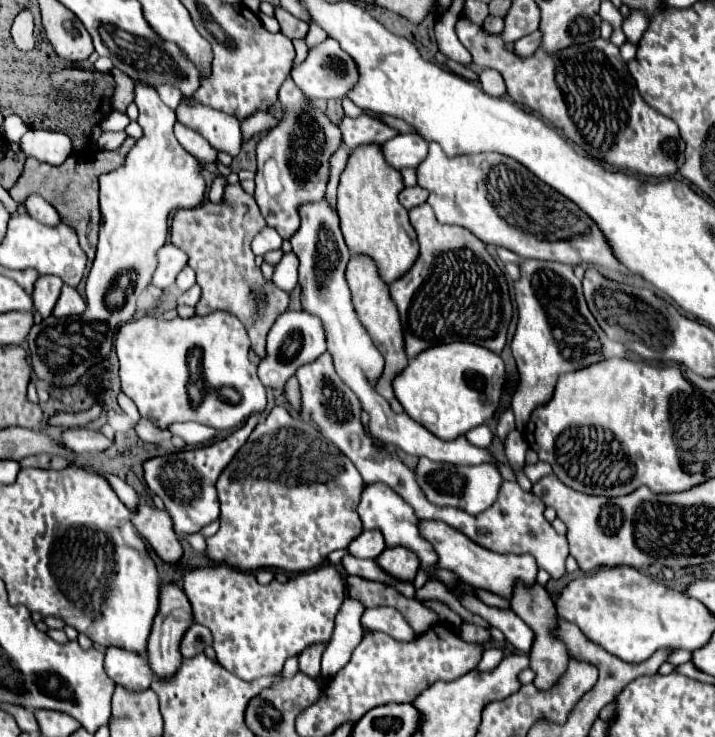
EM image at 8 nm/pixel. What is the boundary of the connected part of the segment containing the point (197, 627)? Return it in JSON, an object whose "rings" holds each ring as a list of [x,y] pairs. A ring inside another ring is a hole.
{"rings":[[[193,624],[183,640],[181,640],[181,654],[185,658],[193,658],[195,654],[201,654],[205,652],[207,646],[213,646],[213,636],[211,636],[211,630],[201,626],[201,624]]]}

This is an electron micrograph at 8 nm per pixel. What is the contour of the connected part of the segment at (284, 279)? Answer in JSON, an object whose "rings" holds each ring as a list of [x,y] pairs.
{"rings":[[[285,252],[281,262],[275,266],[275,274],[273,274],[273,282],[285,290],[291,292],[297,286],[297,266],[299,266],[299,258],[293,252]]]}

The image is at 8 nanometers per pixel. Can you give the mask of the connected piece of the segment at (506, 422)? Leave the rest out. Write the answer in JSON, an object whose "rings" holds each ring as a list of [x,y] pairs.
{"rings":[[[505,410],[505,414],[501,414],[501,418],[499,418],[499,424],[497,424],[497,436],[499,436],[501,444],[505,442],[507,434],[509,434],[511,430],[515,430],[515,420],[513,420],[513,412],[511,412],[511,410]]]}

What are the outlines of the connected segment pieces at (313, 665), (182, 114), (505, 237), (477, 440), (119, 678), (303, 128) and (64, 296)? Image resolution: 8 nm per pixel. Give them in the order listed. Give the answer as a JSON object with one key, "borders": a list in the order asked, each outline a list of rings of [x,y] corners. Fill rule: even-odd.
{"borders":[[[[327,642],[323,644],[311,644],[303,650],[303,654],[299,656],[299,670],[307,676],[319,676],[321,670],[321,654],[325,652]]],[[[183,96],[175,114],[177,122],[197,130],[213,148],[229,152],[231,156],[239,154],[243,134],[239,128],[241,122],[235,120],[235,116],[223,114],[211,106],[203,106],[201,102],[195,102],[193,96]]],[[[431,142],[427,158],[417,166],[417,184],[429,190],[427,202],[435,210],[439,222],[463,226],[485,244],[503,246],[521,258],[551,260],[551,262],[567,264],[571,268],[579,264],[589,264],[589,266],[615,270],[625,276],[635,276],[625,264],[621,264],[615,258],[601,228],[575,202],[571,202],[569,198],[563,198],[563,194],[559,194],[557,190],[541,182],[535,174],[531,174],[513,158],[507,158],[495,152],[479,152],[479,154],[463,154],[463,156],[447,158],[441,152],[441,146]]],[[[481,424],[481,426],[473,428],[473,430],[469,430],[465,436],[467,436],[467,440],[471,440],[471,444],[483,446],[483,448],[489,448],[491,442],[493,442],[493,432],[489,430],[487,424]]],[[[113,648],[105,652],[105,672],[117,686],[133,692],[147,690],[155,678],[151,674],[147,656]]],[[[287,78],[279,88],[279,100],[285,106],[285,118],[277,128],[257,144],[257,176],[255,200],[267,226],[275,228],[281,238],[291,238],[299,228],[297,206],[303,202],[321,200],[329,178],[329,156],[341,142],[339,128],[319,110],[305,110],[303,92]]],[[[63,286],[63,292],[55,304],[53,316],[65,318],[65,316],[77,316],[85,310],[85,300],[79,296],[79,292],[73,286]]]]}

